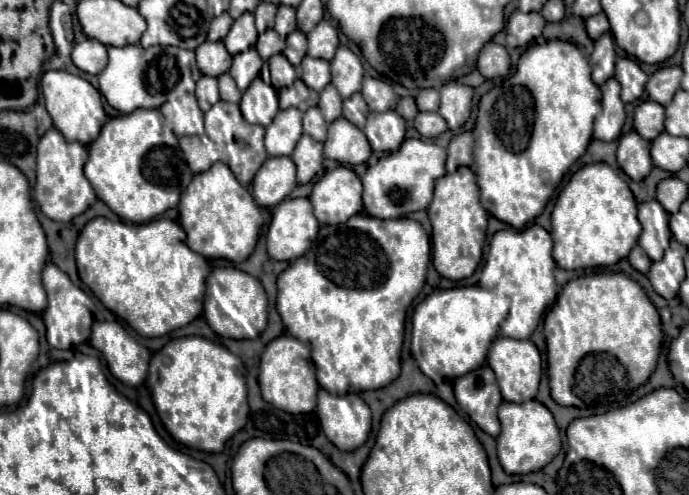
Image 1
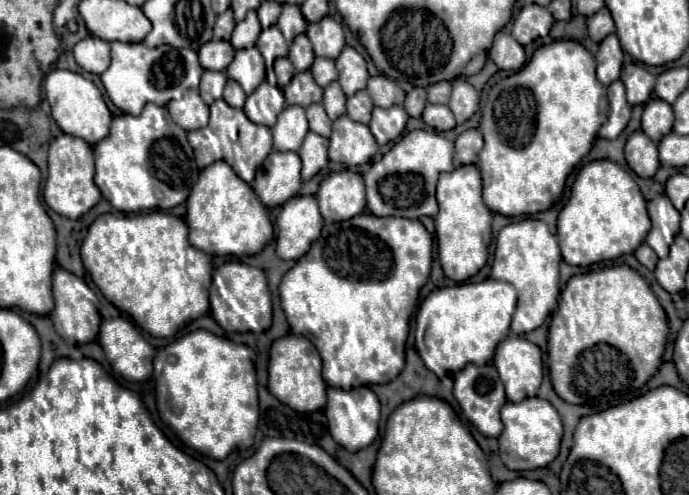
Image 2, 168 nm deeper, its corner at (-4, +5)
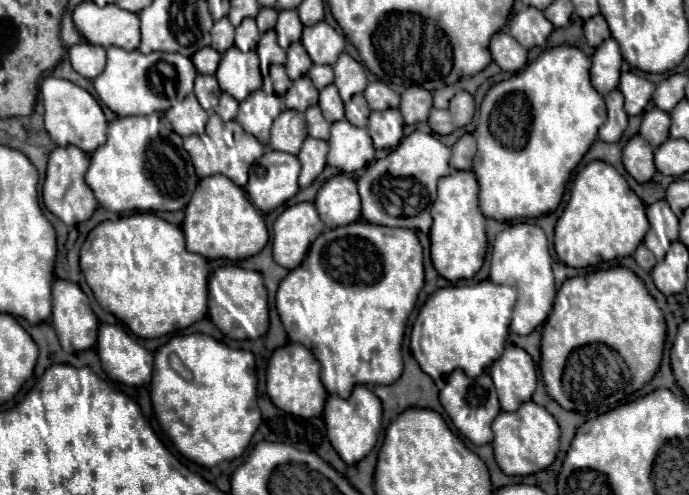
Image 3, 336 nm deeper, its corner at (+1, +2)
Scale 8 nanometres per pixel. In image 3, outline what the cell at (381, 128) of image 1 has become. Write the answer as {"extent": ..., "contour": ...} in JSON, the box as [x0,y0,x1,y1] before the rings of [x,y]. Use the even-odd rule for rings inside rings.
{"extent":[367,110,403,148],"contour":[[[399,110],[371,112],[367,132],[373,138],[375,148],[395,148],[403,136],[401,112]]]}

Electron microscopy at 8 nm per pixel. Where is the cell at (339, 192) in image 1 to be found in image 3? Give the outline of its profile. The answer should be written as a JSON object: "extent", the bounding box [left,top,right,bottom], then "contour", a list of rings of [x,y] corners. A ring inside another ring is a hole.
{"extent":[315,174,361,228],"contour":[[[345,174],[333,176],[317,192],[315,206],[317,206],[319,218],[329,228],[355,222],[361,216],[361,200],[357,194],[355,180]]]}

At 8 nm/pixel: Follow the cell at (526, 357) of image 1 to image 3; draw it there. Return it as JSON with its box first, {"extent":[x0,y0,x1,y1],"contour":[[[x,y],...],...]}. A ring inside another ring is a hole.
{"extent":[489,344,537,412],"contour":[[[507,344],[503,356],[489,368],[489,374],[503,412],[515,412],[519,404],[531,400],[537,386],[537,372],[531,356],[515,344]]]}

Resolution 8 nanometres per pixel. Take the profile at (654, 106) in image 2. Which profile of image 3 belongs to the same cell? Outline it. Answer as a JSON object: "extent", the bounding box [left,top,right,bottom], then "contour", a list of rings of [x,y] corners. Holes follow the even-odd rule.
{"extent":[639,108,671,148],"contour":[[[649,108],[643,114],[643,122],[639,128],[639,134],[653,146],[657,148],[659,144],[663,144],[669,138],[669,124],[671,118],[667,112],[659,110],[659,108]]]}

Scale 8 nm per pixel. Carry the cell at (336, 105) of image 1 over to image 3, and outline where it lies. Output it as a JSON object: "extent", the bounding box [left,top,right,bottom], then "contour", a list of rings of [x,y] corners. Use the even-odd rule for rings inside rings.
{"extent":[319,84,345,122],"contour":[[[329,84],[327,88],[323,88],[319,92],[319,108],[321,108],[327,122],[337,122],[337,120],[345,118],[343,100],[341,100],[341,96],[333,84]]]}

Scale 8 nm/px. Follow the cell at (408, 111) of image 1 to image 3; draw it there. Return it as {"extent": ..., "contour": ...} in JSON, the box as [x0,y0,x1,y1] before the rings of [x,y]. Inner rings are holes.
{"extent":[401,86,433,124],"contour":[[[411,86],[401,94],[401,114],[405,124],[417,124],[417,122],[427,122],[429,112],[433,108],[433,96],[425,88]]]}

